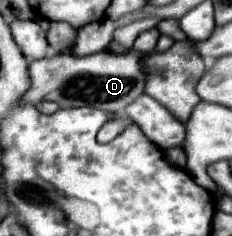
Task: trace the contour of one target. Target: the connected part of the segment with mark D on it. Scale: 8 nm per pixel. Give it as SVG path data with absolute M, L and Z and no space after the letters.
M100 51L94 55L86 57L72 57L68 53L56 53L46 59L36 59L28 65L30 73L30 89L24 93L22 103L26 105L36 105L40 101L56 101L62 109L72 109L72 107L96 107L102 111L110 113L122 113L126 105L130 105L136 97L144 93L144 73L142 73L142 63L140 63L140 53L110 53L110 51Z

